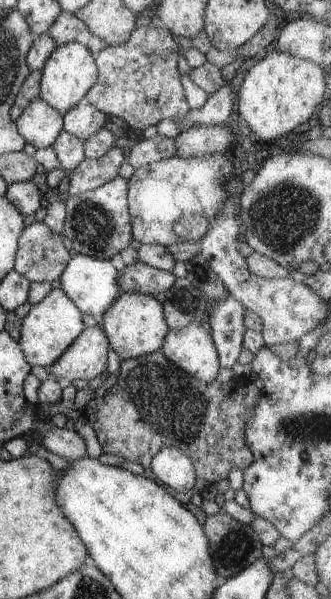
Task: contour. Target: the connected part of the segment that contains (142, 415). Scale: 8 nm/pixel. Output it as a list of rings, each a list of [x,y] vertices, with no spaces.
[[[161,350],[135,359],[123,359],[120,365],[117,384],[109,388],[105,395],[94,397],[83,408],[83,415],[89,421],[97,434],[97,440],[104,454],[114,454],[123,460],[141,464],[145,469],[145,476],[149,476],[149,464],[155,454],[165,447],[181,450],[193,464],[196,471],[197,484],[193,494],[200,494],[206,486],[215,486],[220,481],[229,477],[232,469],[241,472],[252,464],[253,454],[248,450],[243,438],[243,424],[255,404],[259,402],[261,392],[250,380],[233,377],[228,384],[211,382],[201,384],[187,372],[172,364]]]

